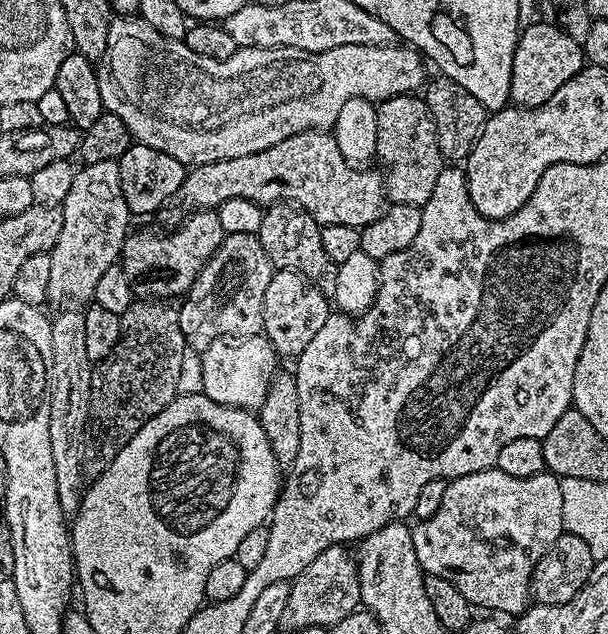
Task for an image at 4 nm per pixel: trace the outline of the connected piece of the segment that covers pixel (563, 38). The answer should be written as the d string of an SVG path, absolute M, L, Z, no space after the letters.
M542 20L522 29L517 35L517 47L515 48L515 60L511 64L511 92L509 97L512 105L522 108L541 106L567 80L571 80L581 70L585 69L587 59L582 43L577 42L565 30L552 26L548 20Z

